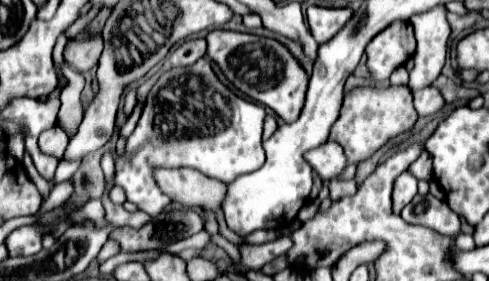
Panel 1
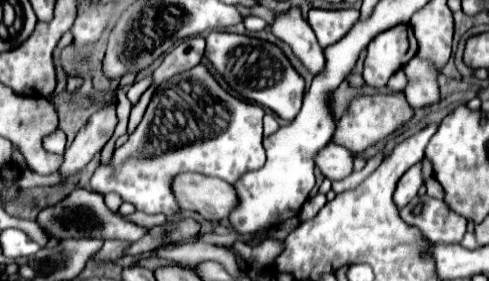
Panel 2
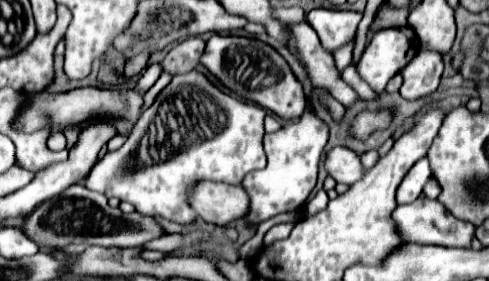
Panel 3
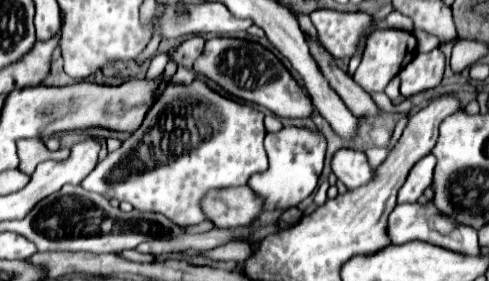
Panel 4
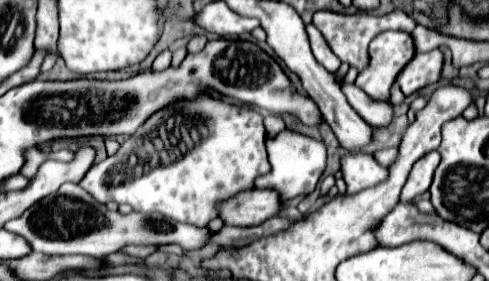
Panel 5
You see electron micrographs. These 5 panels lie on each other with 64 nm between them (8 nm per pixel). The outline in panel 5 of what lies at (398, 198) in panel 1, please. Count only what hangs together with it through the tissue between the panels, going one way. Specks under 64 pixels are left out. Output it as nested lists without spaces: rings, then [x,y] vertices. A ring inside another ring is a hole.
[[[436,150],[422,156],[414,164],[414,168],[412,168],[412,172],[408,176],[408,182],[402,188],[400,202],[412,202],[412,198],[424,194],[432,184],[432,176],[434,176],[434,170],[436,170],[438,164],[440,164],[440,154]]]

